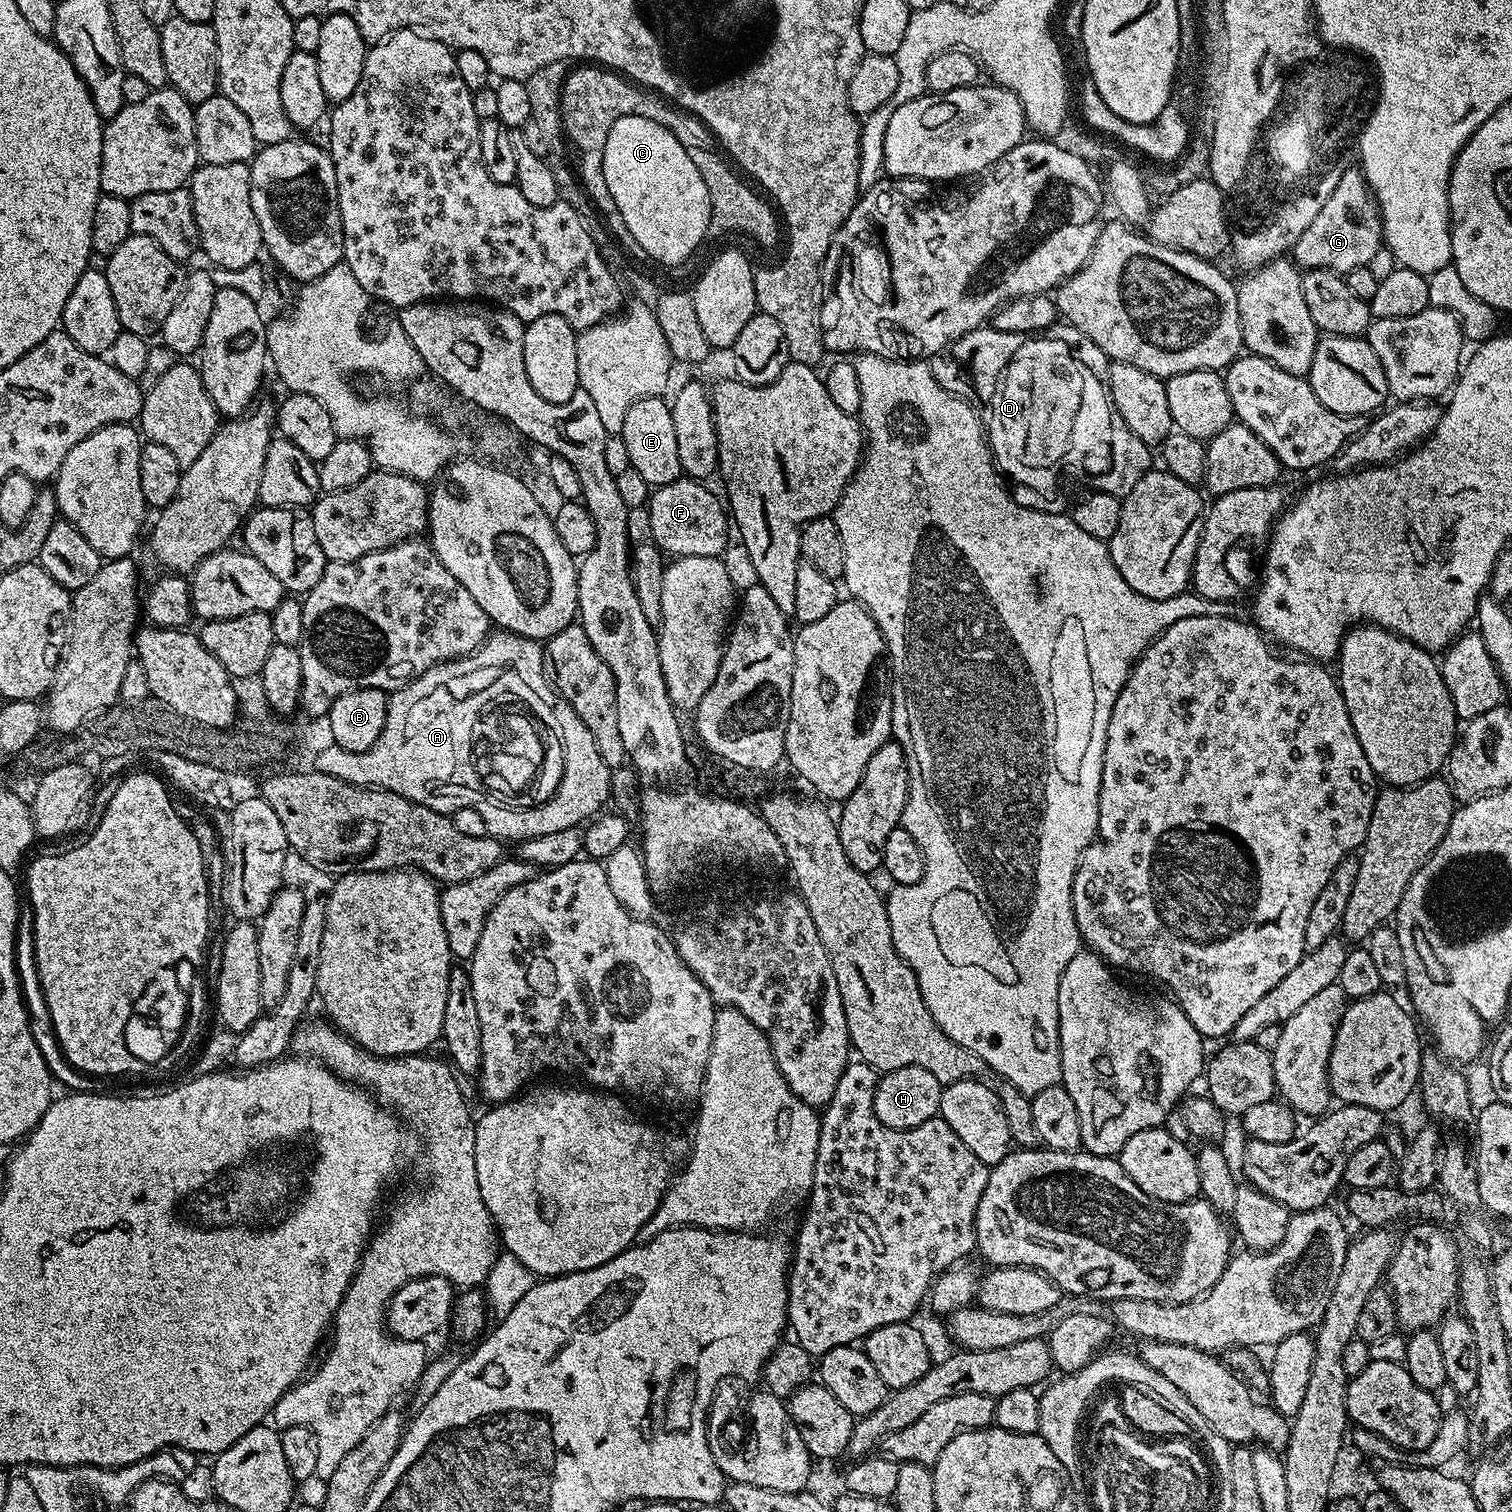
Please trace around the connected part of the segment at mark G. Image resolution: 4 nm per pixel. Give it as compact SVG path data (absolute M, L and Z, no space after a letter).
M1349 166L1342 174L1340 181L1334 184L1330 198L1326 198L1326 206L1310 222L1310 227L1302 233L1302 238L1290 250L1290 256L1301 269L1325 268L1331 272L1347 274L1355 268L1366 268L1370 258L1374 258L1375 252L1382 247L1384 228L1380 225L1380 207L1376 205L1376 197L1364 181L1364 173L1359 167Z

